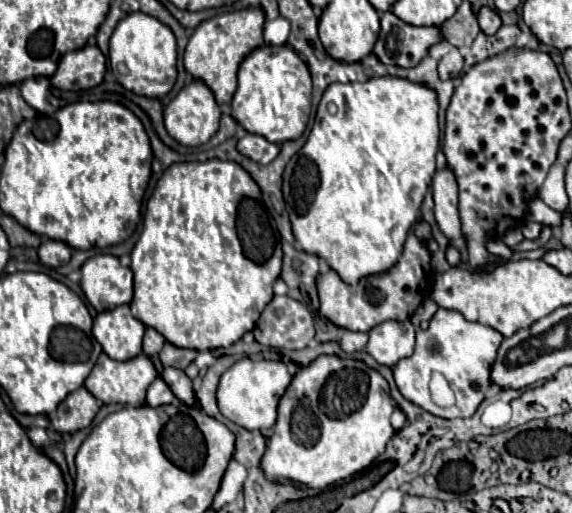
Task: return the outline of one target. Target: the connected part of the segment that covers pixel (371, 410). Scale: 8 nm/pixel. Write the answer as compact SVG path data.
M321 355L311 365L301 367L279 401L279 417L275 431L267 441L261 467L269 481L297 483L301 487L325 489L369 467L383 451L395 429L389 419L395 405L389 395L387 381L359 359L341 359L337 355Z

